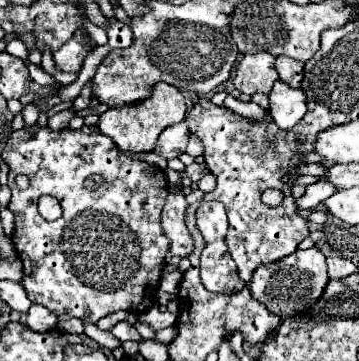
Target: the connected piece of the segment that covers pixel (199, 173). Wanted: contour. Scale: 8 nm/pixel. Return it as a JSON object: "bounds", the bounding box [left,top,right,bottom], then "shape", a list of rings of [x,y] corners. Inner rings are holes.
{"bounds":[180,163,207,182],"shape":[[[191,163],[189,167],[185,167],[183,171],[181,171],[180,176],[187,176],[193,182],[198,182],[203,175],[207,173],[207,167],[205,165],[199,165],[199,163]]]}

